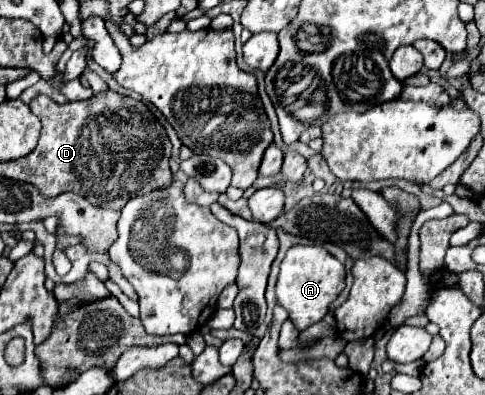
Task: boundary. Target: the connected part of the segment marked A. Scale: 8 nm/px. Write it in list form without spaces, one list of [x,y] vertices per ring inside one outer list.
[[[295,245],[287,251],[279,271],[277,301],[289,311],[289,319],[299,331],[321,321],[329,313],[329,305],[339,297],[343,289],[345,289],[345,267],[327,249],[317,245],[311,247]]]

